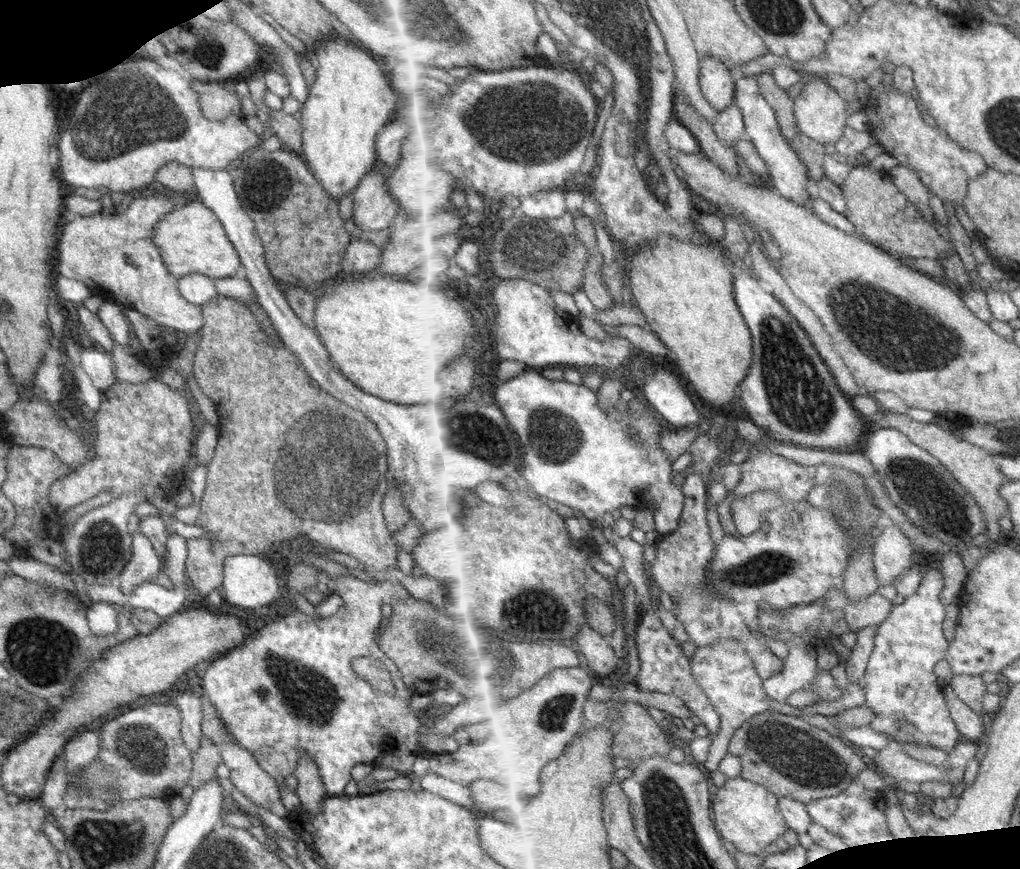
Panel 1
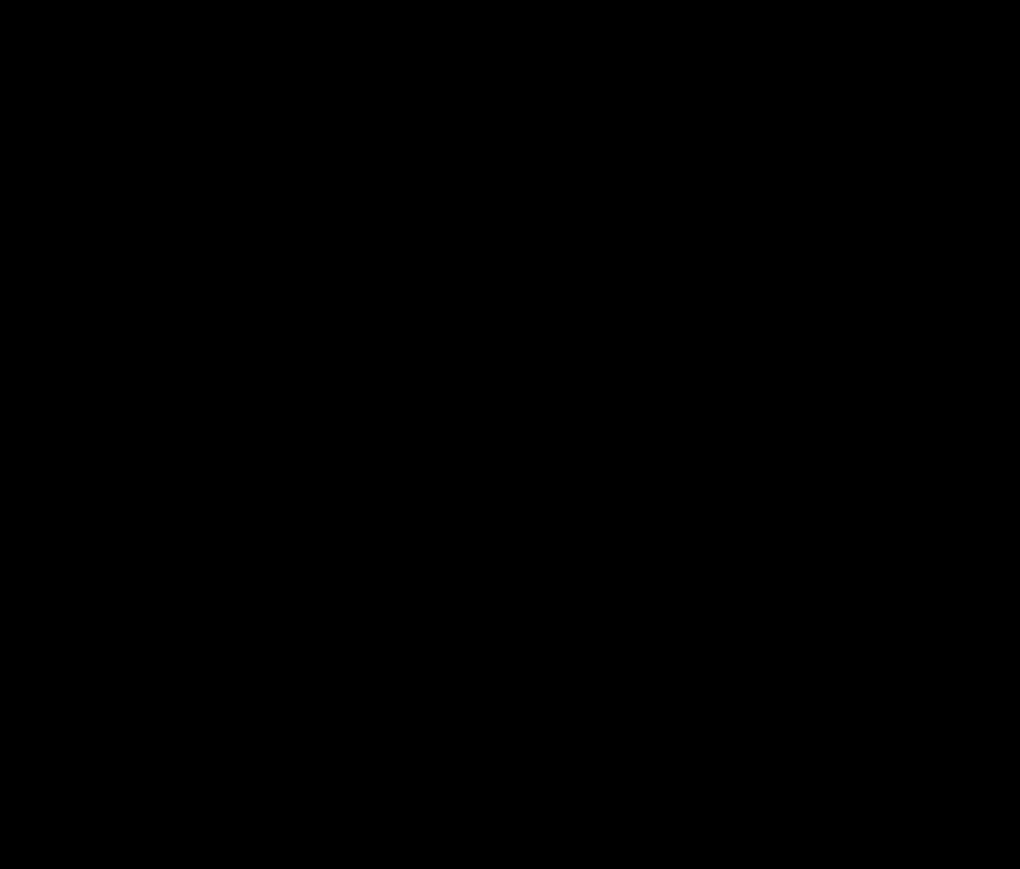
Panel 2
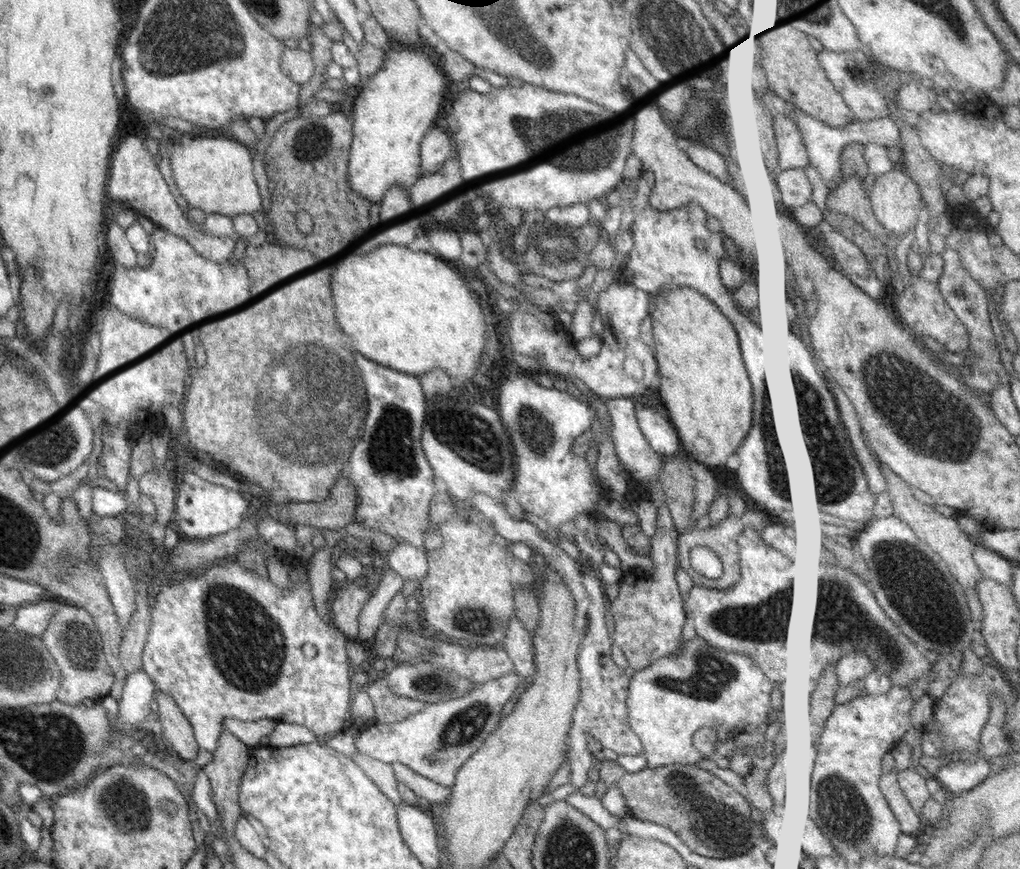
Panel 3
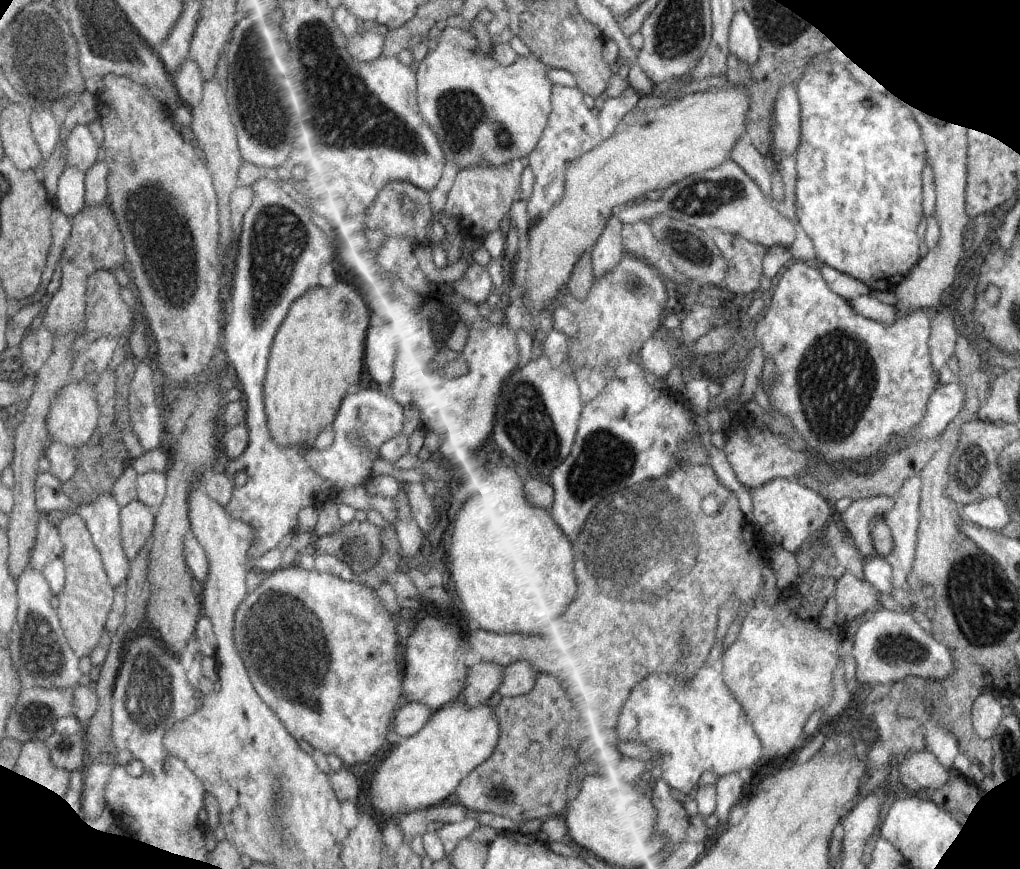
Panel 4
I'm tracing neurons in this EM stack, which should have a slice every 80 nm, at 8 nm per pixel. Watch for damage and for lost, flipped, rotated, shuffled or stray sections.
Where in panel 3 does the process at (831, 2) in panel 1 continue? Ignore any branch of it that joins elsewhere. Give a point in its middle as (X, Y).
(914, 97)

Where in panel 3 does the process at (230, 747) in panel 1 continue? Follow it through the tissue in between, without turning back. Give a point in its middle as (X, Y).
(174, 723)

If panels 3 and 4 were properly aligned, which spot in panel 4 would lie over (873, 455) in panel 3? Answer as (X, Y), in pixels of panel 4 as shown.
(229, 228)

